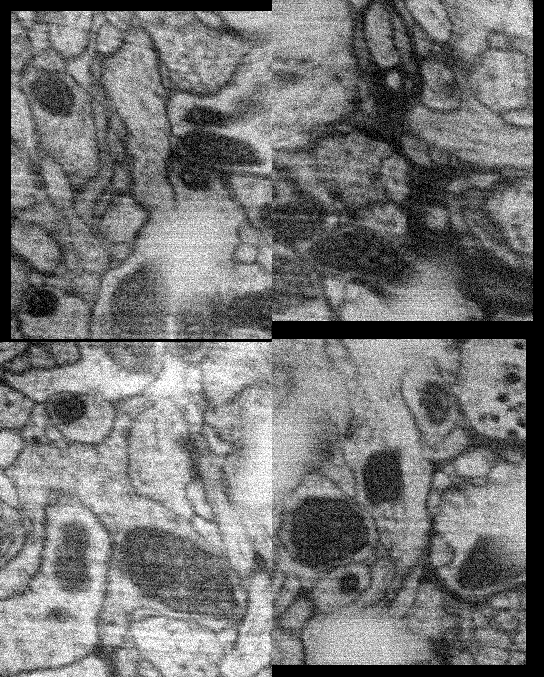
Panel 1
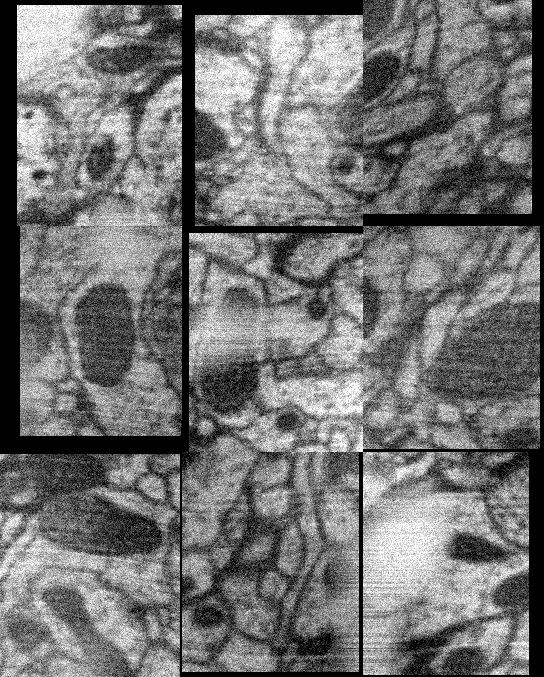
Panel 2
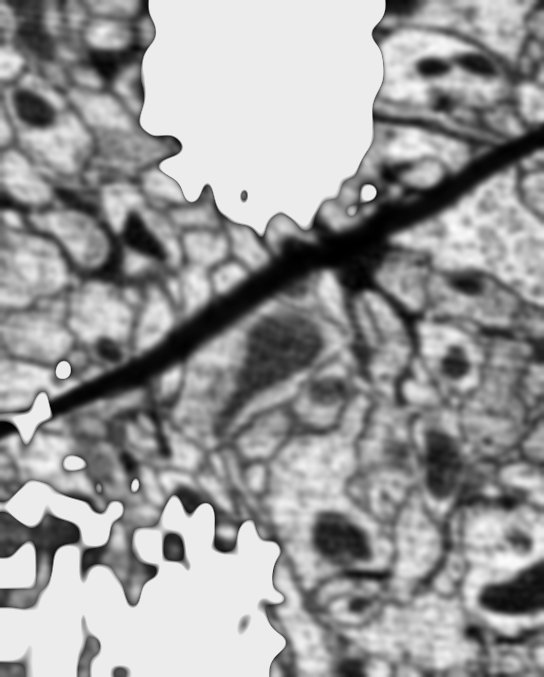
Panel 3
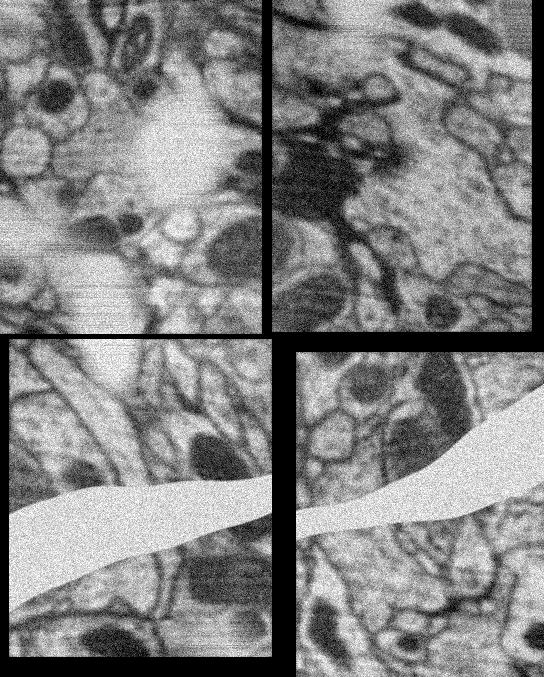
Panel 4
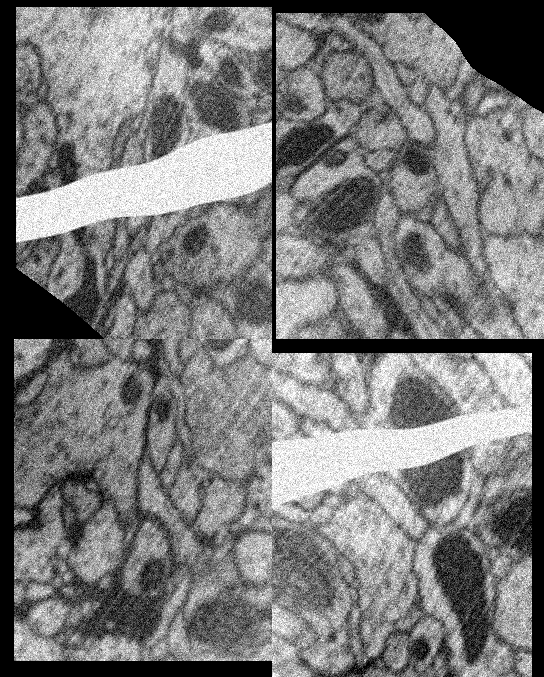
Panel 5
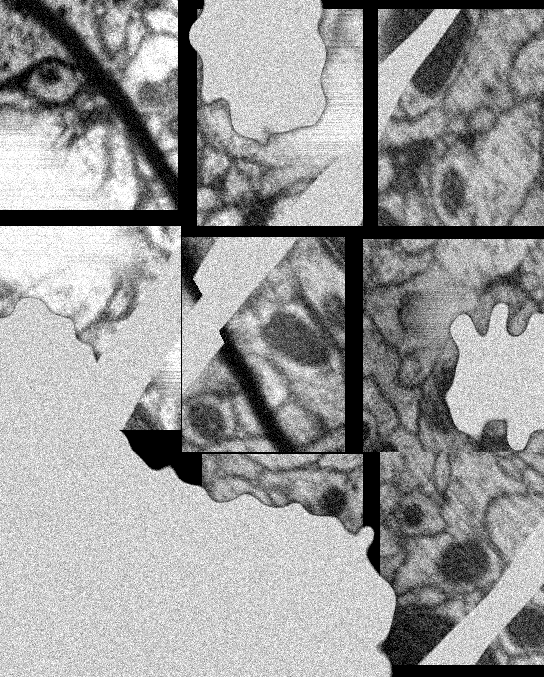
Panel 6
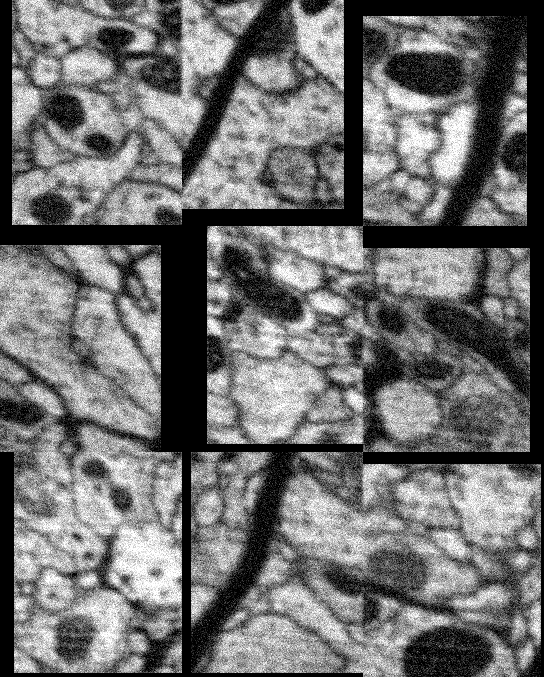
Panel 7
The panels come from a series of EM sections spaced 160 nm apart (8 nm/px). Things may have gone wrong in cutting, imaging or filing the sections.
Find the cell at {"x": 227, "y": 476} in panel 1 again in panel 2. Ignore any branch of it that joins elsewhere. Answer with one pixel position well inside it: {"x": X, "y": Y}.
{"x": 434, "y": 233}

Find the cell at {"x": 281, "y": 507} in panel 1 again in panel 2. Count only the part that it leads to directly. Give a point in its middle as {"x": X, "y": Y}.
{"x": 424, "y": 273}

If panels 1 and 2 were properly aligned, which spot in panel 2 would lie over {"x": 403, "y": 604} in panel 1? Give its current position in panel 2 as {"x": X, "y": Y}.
{"x": 274, "y": 180}

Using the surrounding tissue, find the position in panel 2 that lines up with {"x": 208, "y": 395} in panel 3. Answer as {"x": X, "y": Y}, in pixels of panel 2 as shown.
{"x": 113, "y": 636}

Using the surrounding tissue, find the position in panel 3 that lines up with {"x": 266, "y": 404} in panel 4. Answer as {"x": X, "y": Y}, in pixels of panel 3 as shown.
{"x": 233, "y": 435}

